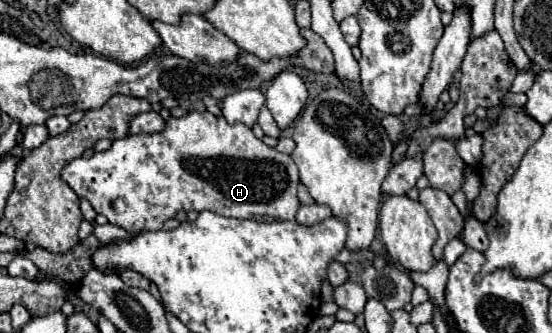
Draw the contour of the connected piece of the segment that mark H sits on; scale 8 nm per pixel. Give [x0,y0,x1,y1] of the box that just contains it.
[61,111,299,233]

